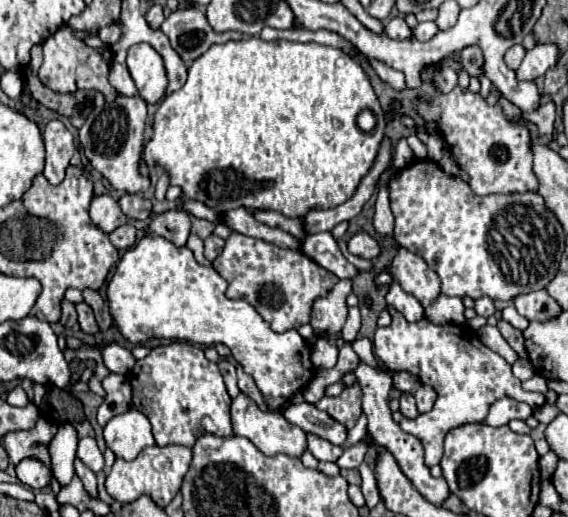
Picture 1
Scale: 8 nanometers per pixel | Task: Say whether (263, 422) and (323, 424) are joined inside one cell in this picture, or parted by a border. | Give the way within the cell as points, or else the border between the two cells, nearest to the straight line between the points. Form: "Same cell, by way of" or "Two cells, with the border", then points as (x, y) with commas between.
Two cells, with the border (284, 414), (285, 419), (289, 421), (289, 423), (297, 425), (299, 429), (302, 429), (307, 434)

